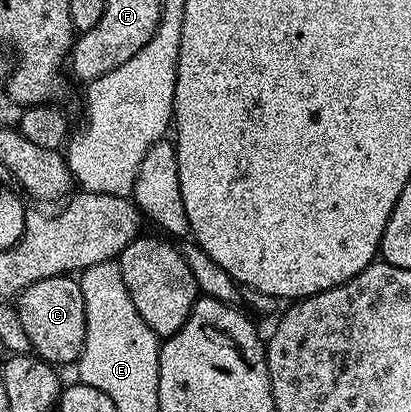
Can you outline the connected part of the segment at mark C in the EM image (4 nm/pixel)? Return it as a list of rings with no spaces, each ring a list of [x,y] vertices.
[[[73,275],[40,278],[40,282],[32,282],[32,286],[25,288],[17,297],[16,307],[20,318],[20,326],[24,326],[24,334],[28,334],[31,349],[42,359],[47,360],[49,364],[63,366],[62,364],[73,365],[81,358],[84,350],[84,338],[86,337],[84,294]]]

